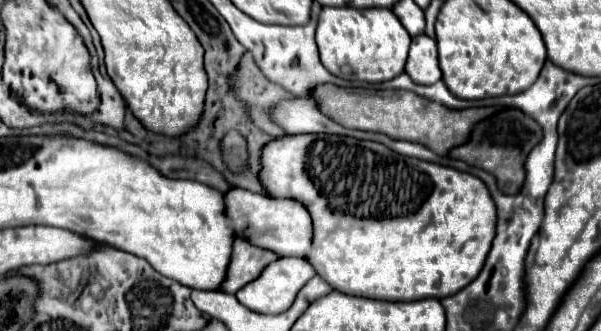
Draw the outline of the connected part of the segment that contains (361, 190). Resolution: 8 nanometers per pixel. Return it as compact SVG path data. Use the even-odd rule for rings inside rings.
M310 134L272 140L262 152L260 180L266 184L270 196L294 198L306 206L314 220L314 244L306 260L310 260L316 272L336 290L354 296L394 302L420 298L442 300L452 296L480 274L496 236L496 204L480 178L448 166L396 154L384 144L370 140ZM308 160L312 160L312 178L308 174Z

